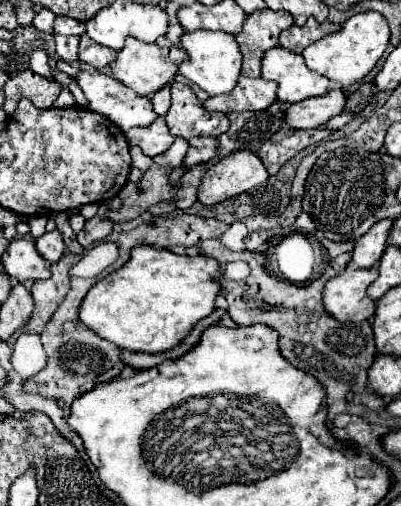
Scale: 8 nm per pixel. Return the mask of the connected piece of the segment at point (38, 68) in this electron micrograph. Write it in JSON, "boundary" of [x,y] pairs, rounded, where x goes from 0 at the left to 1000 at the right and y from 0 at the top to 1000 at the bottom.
{"boundary":[[[85,97],[85,101],[80,101],[80,109],[75,109],[75,136],[80,136],[85,144],[115,152],[115,156],[140,160],[140,152],[130,148],[130,136],[125,136],[125,128],[120,128],[120,113],[115,113],[115,105],[110,105],[105,97]]]}

